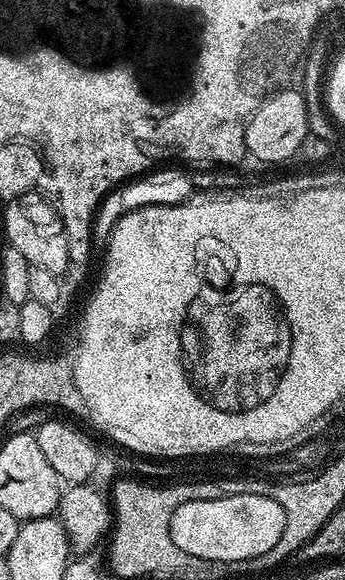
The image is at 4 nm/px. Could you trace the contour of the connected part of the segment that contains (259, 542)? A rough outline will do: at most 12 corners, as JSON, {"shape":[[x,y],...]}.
{"shape":[[261,494],[187,502],[171,538],[198,559],[272,550],[285,511]]}

